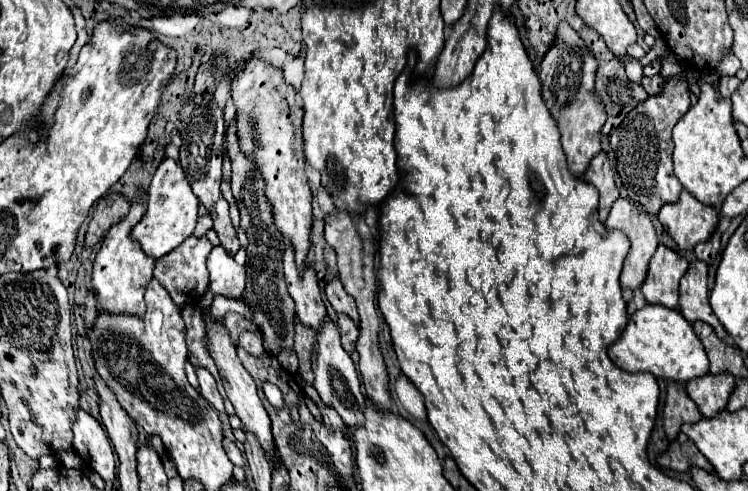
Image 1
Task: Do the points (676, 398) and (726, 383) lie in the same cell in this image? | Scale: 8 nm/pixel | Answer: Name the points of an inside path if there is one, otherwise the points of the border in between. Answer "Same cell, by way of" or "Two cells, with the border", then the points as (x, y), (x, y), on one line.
Two cells, with the border (685, 383), (688, 396), (697, 404), (703, 417)

